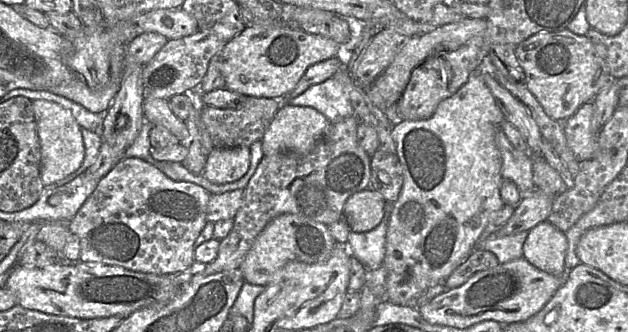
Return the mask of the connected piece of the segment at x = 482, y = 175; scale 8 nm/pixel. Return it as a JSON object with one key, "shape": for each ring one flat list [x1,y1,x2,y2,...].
{"shape":[[476,70,470,74,468,81,455,94,440,102,430,118,414,121,398,120,394,123,391,134,403,169,403,185,398,199,394,202,386,233,386,252,382,263,387,272,384,300,397,305,412,305,414,299,427,288,443,282,468,257,471,251,479,245,481,237,490,230,490,215,504,206,500,195,500,188,503,182,502,159,496,145,496,134,504,120,504,115,491,91,484,83,480,70]]}

